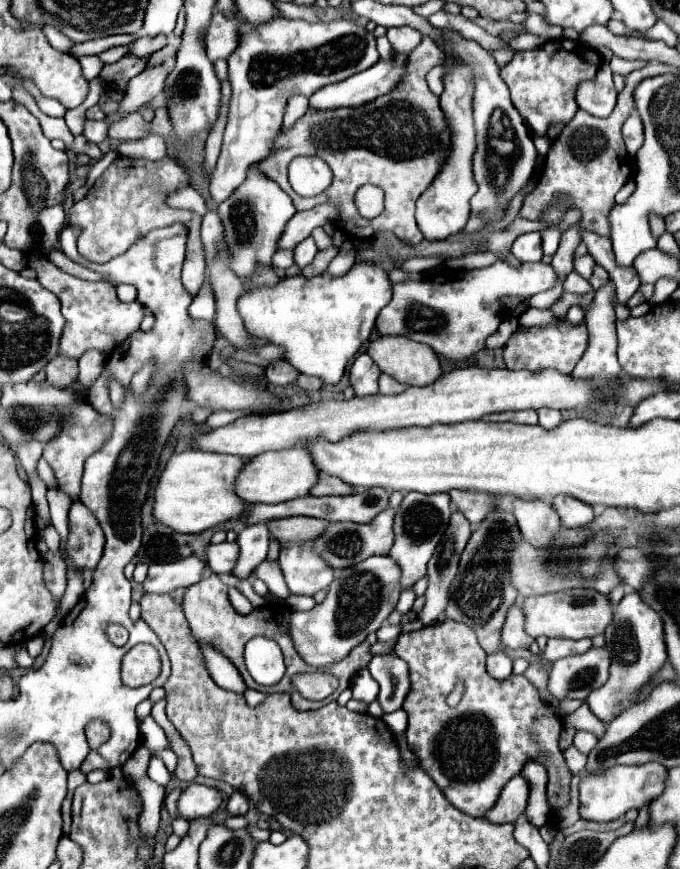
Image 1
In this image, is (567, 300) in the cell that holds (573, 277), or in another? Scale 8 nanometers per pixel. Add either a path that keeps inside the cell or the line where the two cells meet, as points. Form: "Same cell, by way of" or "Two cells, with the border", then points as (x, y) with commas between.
Two cells, with the border (563, 293), (572, 293), (574, 295), (588, 295), (593, 291)

